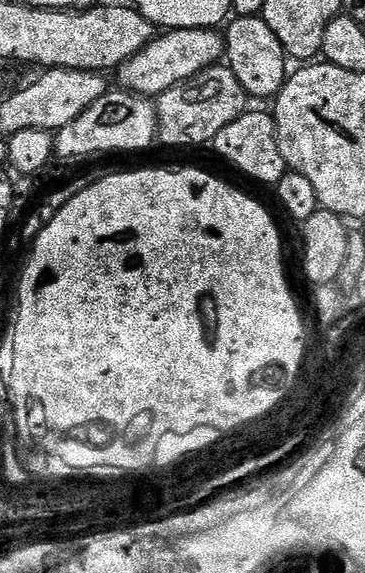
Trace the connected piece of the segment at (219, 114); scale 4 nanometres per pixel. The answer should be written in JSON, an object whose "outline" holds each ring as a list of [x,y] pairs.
{"outline":[[[229,66],[206,68],[191,80],[172,86],[172,90],[156,97],[157,139],[163,140],[170,148],[194,148],[197,144],[209,145],[216,138],[216,134],[220,134],[220,130],[224,130],[224,126],[228,126],[228,122],[236,122],[236,118],[240,118],[248,111],[246,103],[248,103],[248,97],[244,86],[240,86],[240,81],[236,78],[236,74],[232,74]]]}

